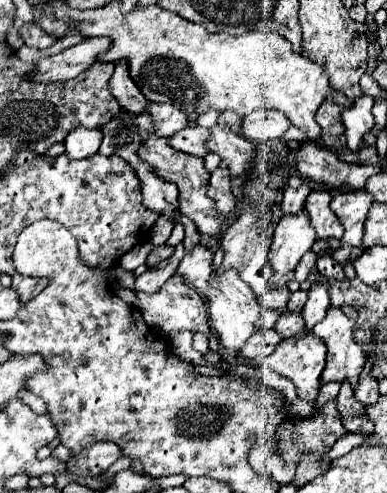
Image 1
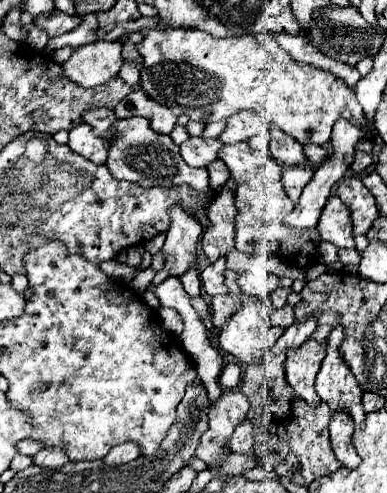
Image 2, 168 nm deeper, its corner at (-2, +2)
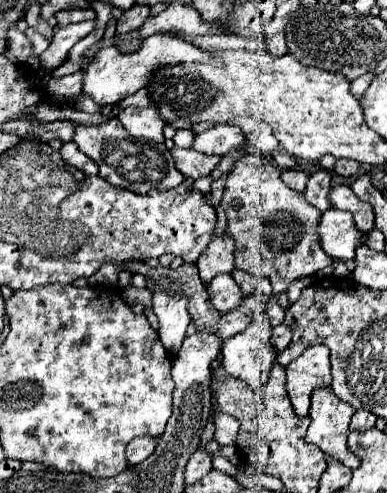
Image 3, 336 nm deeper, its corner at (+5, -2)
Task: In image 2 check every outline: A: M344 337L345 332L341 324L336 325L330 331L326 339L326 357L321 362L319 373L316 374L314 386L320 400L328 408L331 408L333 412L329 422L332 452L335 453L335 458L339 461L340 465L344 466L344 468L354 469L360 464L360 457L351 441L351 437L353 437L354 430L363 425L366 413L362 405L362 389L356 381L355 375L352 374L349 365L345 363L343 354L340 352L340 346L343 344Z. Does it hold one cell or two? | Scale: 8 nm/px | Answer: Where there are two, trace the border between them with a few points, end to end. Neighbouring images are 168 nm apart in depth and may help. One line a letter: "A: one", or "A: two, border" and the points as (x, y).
A: two, border (333, 412), (344, 411), (358, 427)

